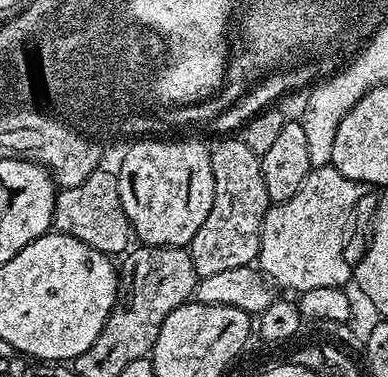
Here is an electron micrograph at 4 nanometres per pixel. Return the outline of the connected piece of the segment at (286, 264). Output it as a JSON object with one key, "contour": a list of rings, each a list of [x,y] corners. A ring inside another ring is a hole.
{"contour":[[[332,165],[314,167],[303,181],[299,193],[295,193],[295,197],[291,197],[285,203],[272,204],[265,215],[259,256],[261,270],[278,288],[290,287],[294,293],[324,287],[344,288],[345,282],[348,279],[350,282],[351,279],[351,263],[345,260],[345,234],[349,231],[353,210],[360,205],[365,191],[367,192],[366,184],[351,181],[351,177],[343,177],[343,173],[339,173]]]}

